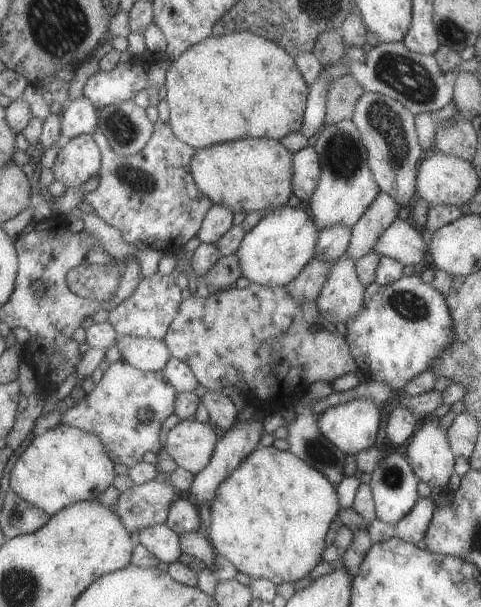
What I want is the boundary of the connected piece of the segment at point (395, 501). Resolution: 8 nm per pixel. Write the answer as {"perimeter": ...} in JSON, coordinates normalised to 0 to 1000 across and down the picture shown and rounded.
{"perimeter":[[[834,740],[786,763],[767,799],[782,852],[815,865],[857,842],[871,822],[869,786]]]}

